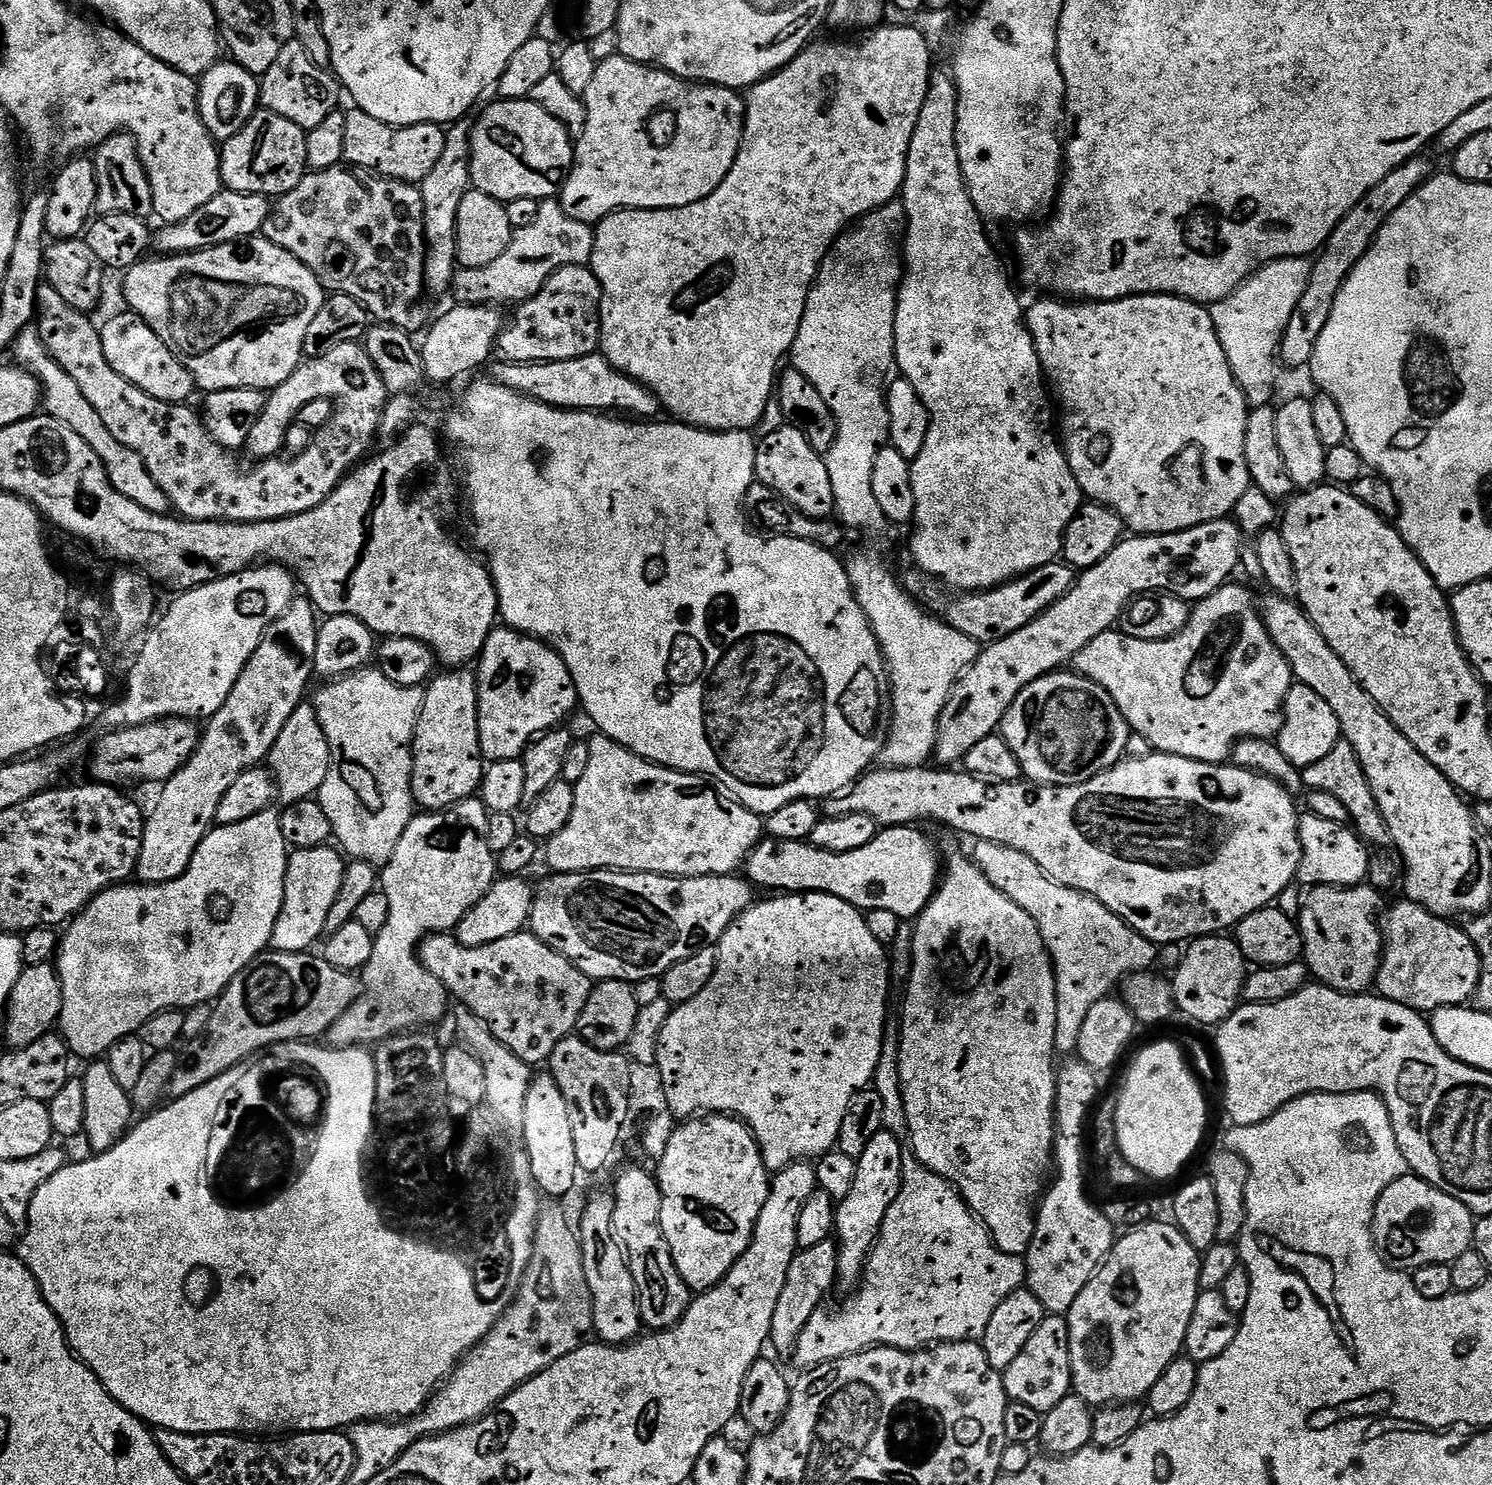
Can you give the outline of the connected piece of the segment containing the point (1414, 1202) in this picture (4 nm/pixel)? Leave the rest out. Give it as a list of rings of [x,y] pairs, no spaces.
[[[1405,1174],[1398,1182],[1390,1182],[1376,1203],[1372,1219],[1372,1242],[1381,1258],[1392,1268],[1411,1270],[1430,1266],[1431,1264],[1451,1264],[1458,1254],[1466,1254],[1473,1247],[1476,1234],[1476,1220],[1472,1211],[1458,1198],[1438,1190],[1433,1184],[1428,1184],[1421,1176]]]

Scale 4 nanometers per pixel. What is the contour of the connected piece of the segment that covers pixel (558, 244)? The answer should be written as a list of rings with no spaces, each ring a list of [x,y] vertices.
[[[559,199],[541,200],[534,222],[530,222],[530,226],[515,229],[510,246],[506,246],[506,250],[502,250],[502,255],[494,258],[490,266],[460,268],[457,271],[454,281],[455,303],[519,306],[538,294],[538,290],[542,290],[544,283],[559,268],[591,265],[595,237],[593,225],[570,218]]]

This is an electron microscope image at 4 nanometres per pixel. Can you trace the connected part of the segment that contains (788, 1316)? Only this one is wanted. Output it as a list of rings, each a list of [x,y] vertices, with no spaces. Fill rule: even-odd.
[[[833,1239],[820,1241],[816,1246],[797,1251],[794,1261],[790,1264],[789,1273],[786,1274],[786,1283],[782,1288],[778,1306],[774,1309],[770,1348],[777,1352],[775,1355],[791,1357],[796,1351],[796,1343],[806,1330],[806,1323],[819,1311],[821,1300],[832,1284],[837,1281],[837,1250]]]

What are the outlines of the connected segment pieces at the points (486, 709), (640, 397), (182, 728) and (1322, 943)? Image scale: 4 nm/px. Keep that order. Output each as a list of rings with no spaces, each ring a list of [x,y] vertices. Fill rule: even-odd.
[[[497,626],[492,629],[491,634],[486,638],[486,642],[484,643],[484,649],[480,651],[480,655],[478,657],[478,665],[480,664],[480,668],[477,667],[475,669],[476,674],[476,693],[478,694],[478,734],[480,735],[480,745],[482,746],[482,754],[484,755],[484,760],[491,762],[493,760],[518,760],[521,759],[524,755],[524,749],[528,747],[529,744],[532,743],[533,740],[536,739],[537,736],[545,733],[553,731],[561,725],[565,723],[564,719],[567,718],[568,715],[571,714],[572,711],[577,711],[578,708],[578,697],[576,694],[576,688],[572,684],[572,675],[570,674],[570,670],[566,670],[566,662],[562,662],[562,658],[552,649],[548,644],[544,643],[543,640],[538,640],[534,636],[529,636],[526,632],[516,632],[513,628],[507,626]]]
[[[599,351],[591,352],[586,358],[570,358],[566,362],[542,362],[541,364],[509,364],[497,363],[497,368],[490,372],[491,379],[497,384],[506,386],[515,392],[521,392],[531,400],[537,400],[543,404],[550,404],[554,408],[567,408],[577,412],[598,412],[601,414],[628,414],[633,412],[636,418],[656,418],[661,415],[662,409],[659,398],[634,378],[622,374]]]
[[[173,718],[133,728],[117,728],[104,735],[108,736],[102,737],[92,752],[91,779],[120,786],[123,780],[169,780],[192,757],[202,732],[193,721]]]
[[[1371,886],[1353,888],[1313,887],[1298,915],[1304,943],[1302,959],[1319,983],[1339,992],[1364,994],[1376,983],[1384,951],[1381,925],[1376,924],[1376,907],[1381,893]]]

